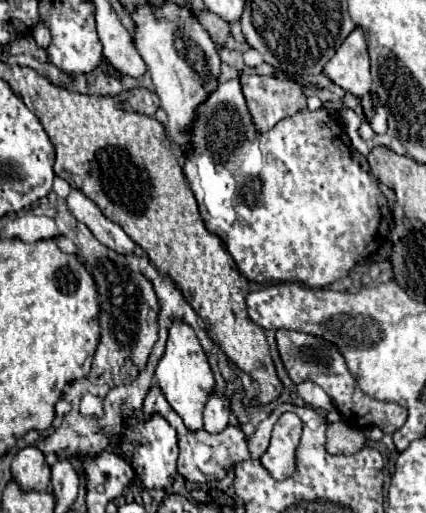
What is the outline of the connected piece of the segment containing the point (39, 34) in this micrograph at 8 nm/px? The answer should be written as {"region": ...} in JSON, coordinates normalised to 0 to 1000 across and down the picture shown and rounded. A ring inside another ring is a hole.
{"region":[[[85,47],[75,55],[75,70],[80,70],[80,78],[94,92],[113,92],[120,82],[117,58],[103,47]]]}

